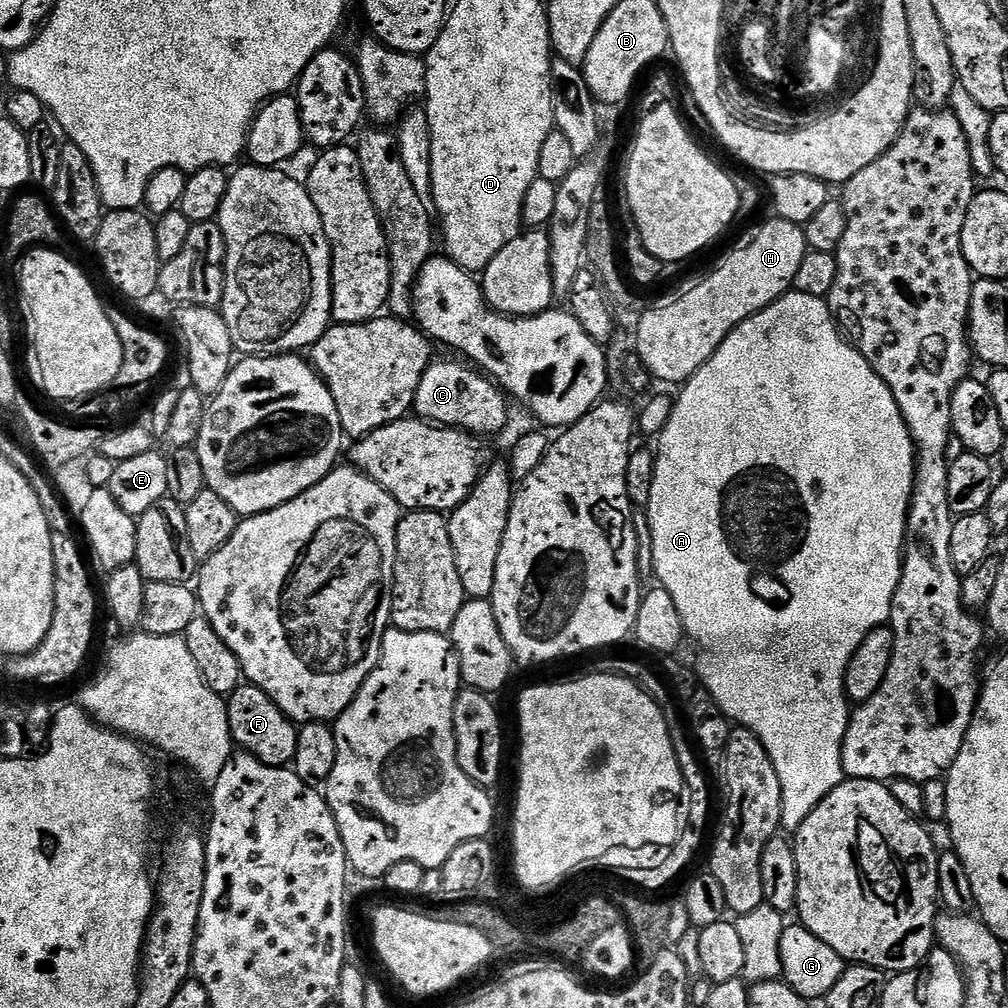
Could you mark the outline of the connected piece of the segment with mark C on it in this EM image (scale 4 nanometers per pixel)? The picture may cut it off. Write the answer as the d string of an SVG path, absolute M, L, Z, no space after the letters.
M459 359L439 360L429 364L426 374L422 374L422 382L418 382L415 415L437 426L459 428L461 432L471 432L481 438L498 435L508 424L510 405L509 397L500 385L483 371Z

